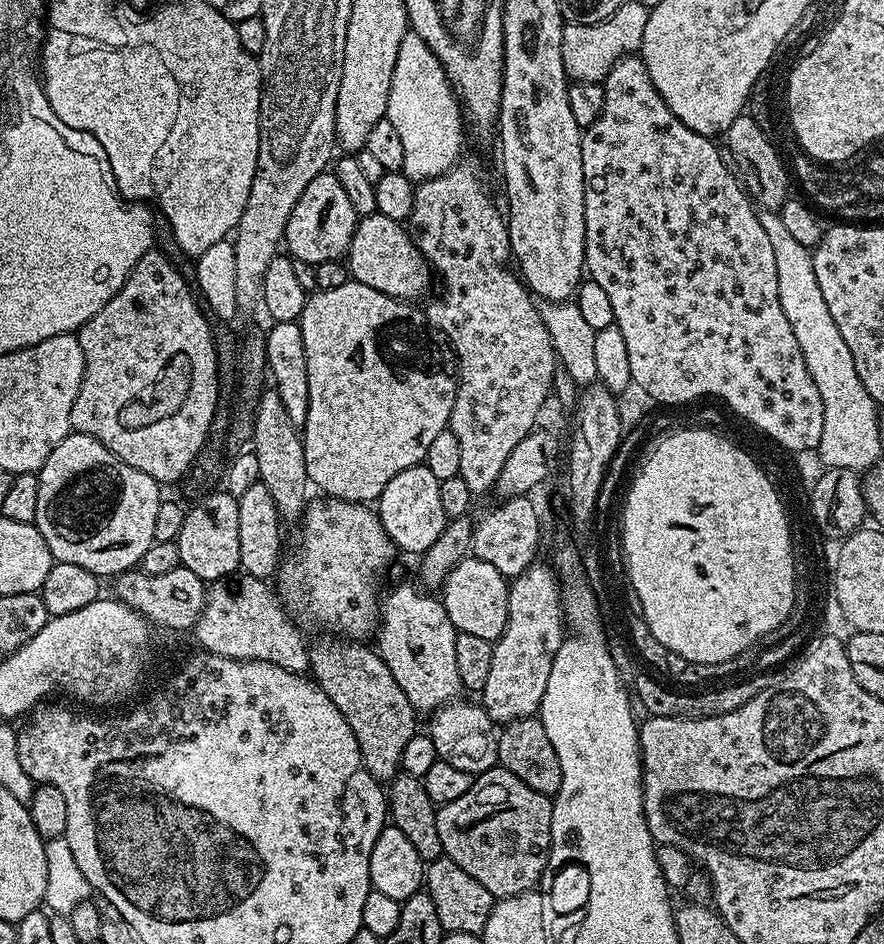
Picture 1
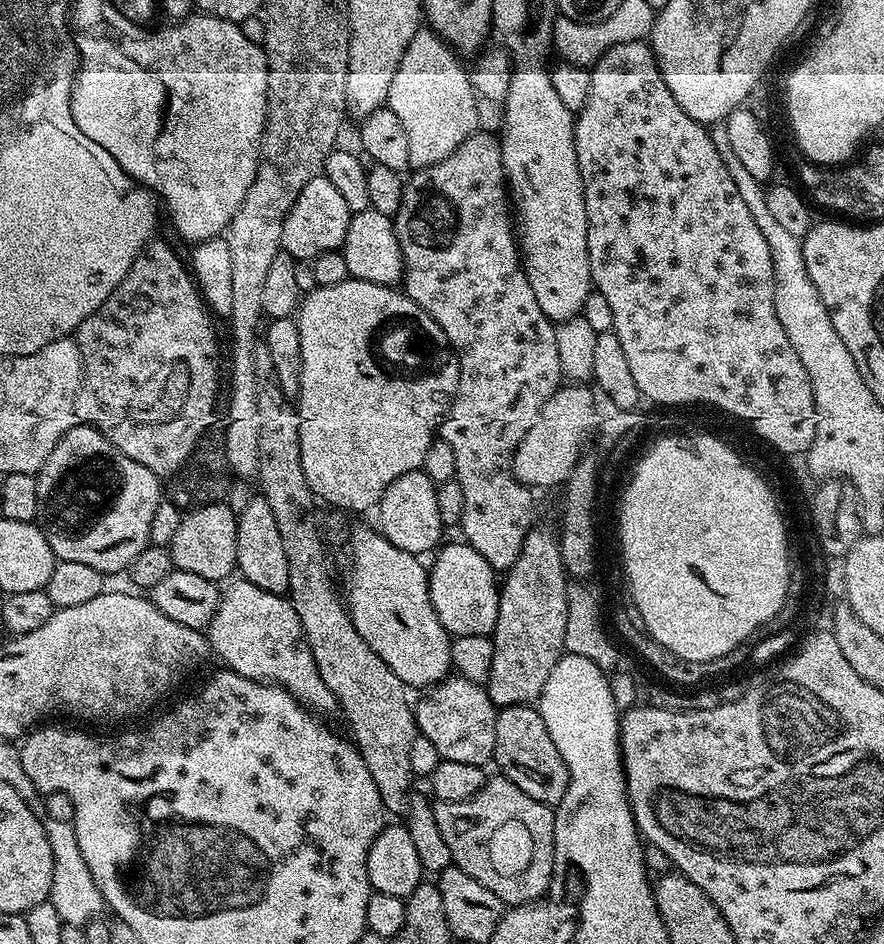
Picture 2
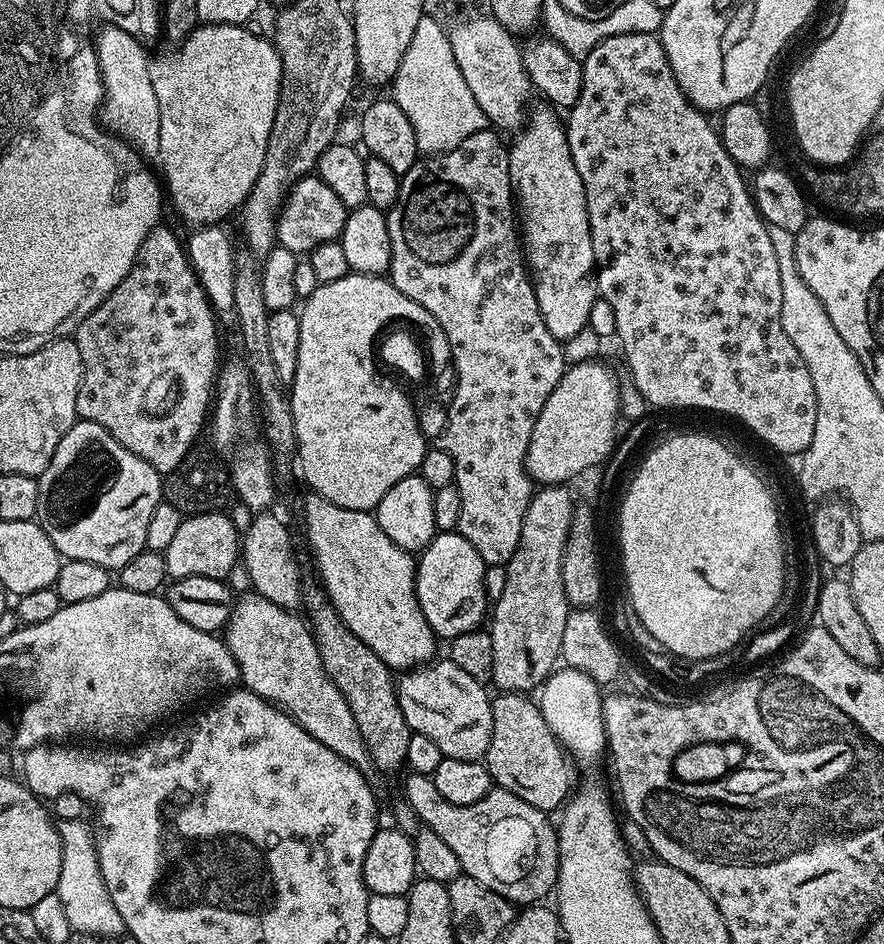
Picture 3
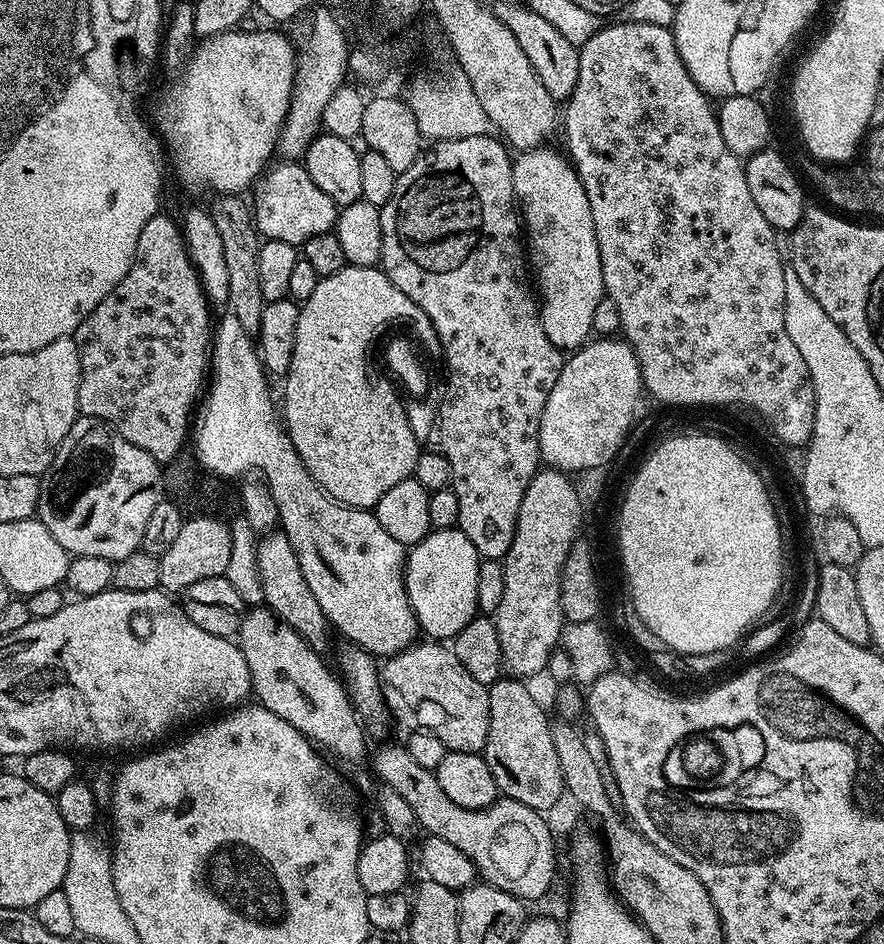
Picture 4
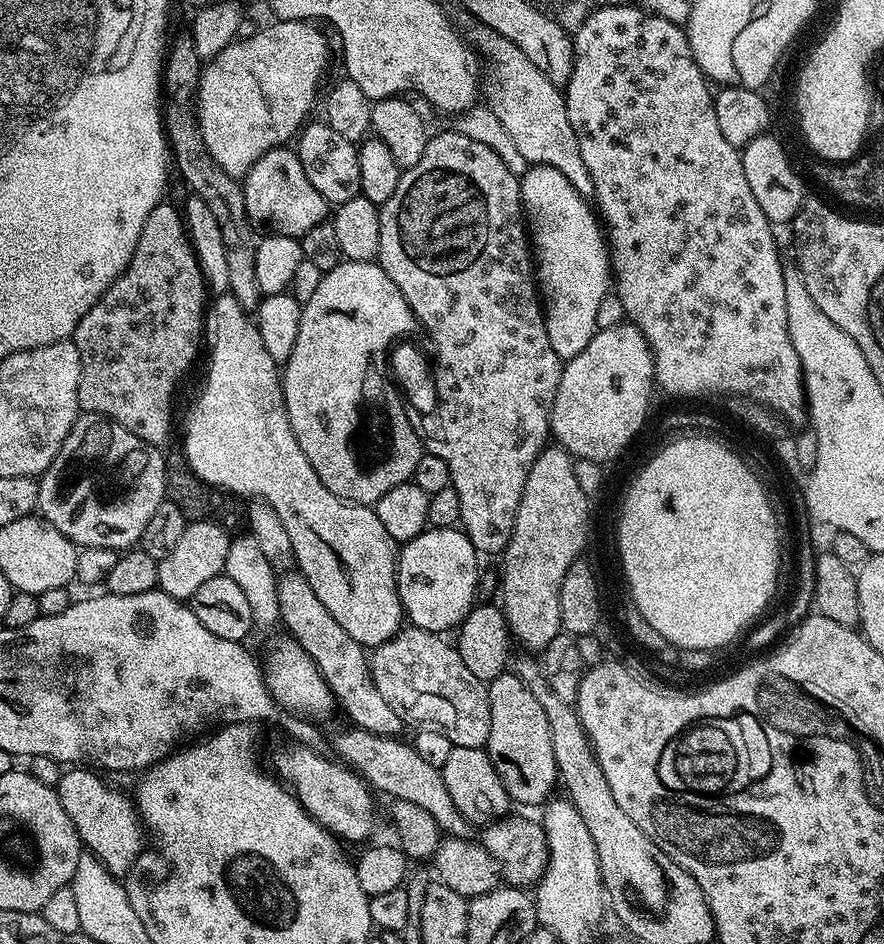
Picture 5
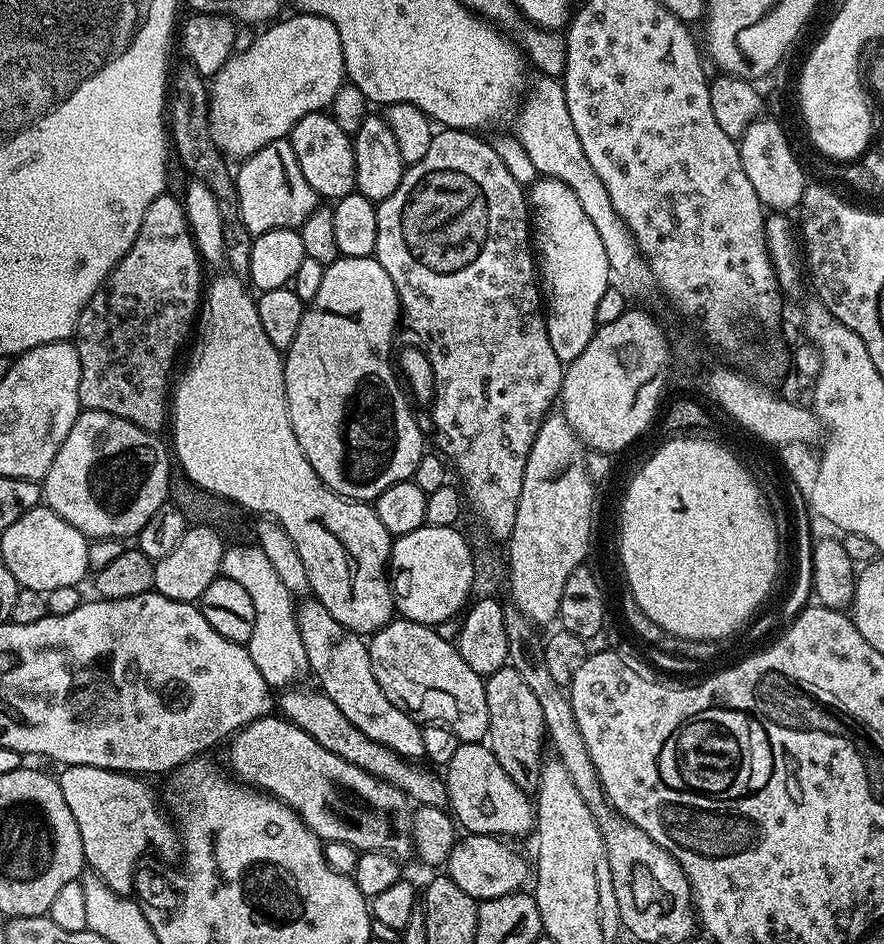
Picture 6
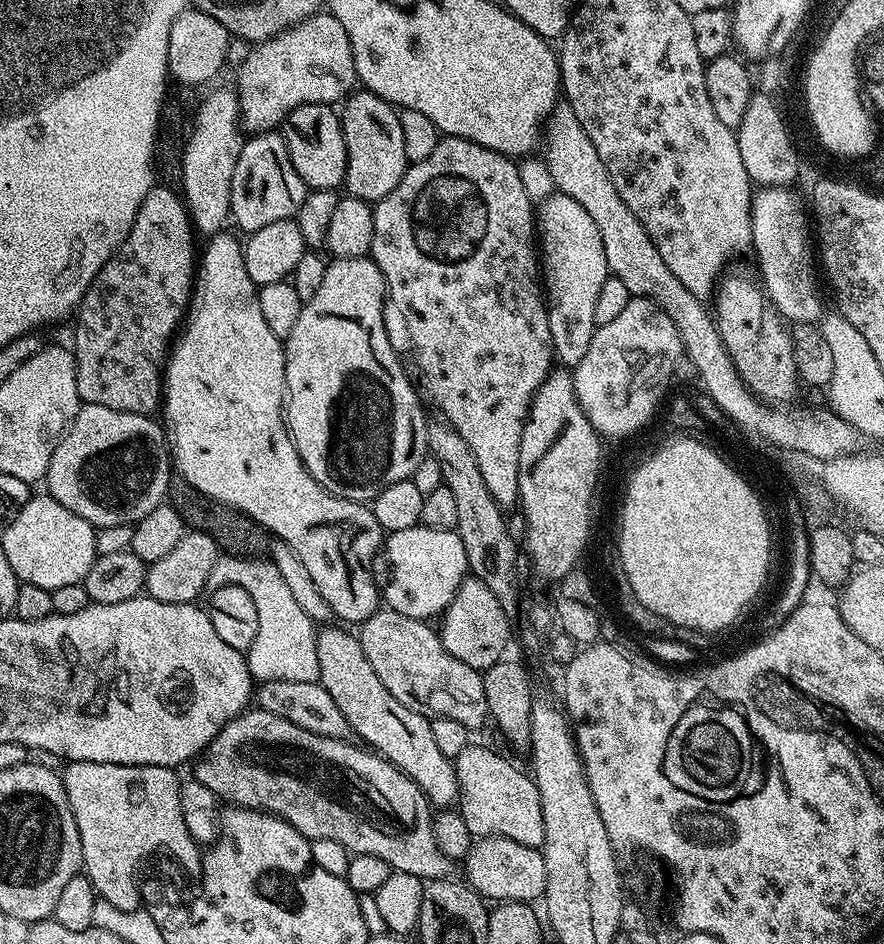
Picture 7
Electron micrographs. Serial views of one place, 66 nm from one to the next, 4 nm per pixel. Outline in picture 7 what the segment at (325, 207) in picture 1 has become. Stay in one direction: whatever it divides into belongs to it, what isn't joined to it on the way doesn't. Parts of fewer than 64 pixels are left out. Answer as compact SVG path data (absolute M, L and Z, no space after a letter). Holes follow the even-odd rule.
M279 131L249 135L236 159L230 190L230 216L244 234L262 230L270 222L282 222L295 217L306 195L306 186L290 162L288 147Z

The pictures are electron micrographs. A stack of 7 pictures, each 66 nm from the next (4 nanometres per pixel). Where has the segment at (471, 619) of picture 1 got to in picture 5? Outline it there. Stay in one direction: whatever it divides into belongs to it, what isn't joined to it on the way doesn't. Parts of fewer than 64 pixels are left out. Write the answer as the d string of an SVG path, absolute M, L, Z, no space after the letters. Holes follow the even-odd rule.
M429 527L407 541L396 558L396 589L407 623L437 634L459 629L478 600L482 568L476 565L476 559L476 547L459 527Z

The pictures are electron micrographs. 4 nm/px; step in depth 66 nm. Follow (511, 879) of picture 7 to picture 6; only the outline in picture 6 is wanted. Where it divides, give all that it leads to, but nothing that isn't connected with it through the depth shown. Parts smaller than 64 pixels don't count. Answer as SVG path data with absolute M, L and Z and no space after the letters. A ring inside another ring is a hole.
M468 834L457 839L446 861L448 879L454 882L454 886L458 886L458 890L466 890L466 894L470 894L470 898L477 902L521 891L527 885L524 884L527 880L529 883L530 864L508 844L511 843L494 836Z

